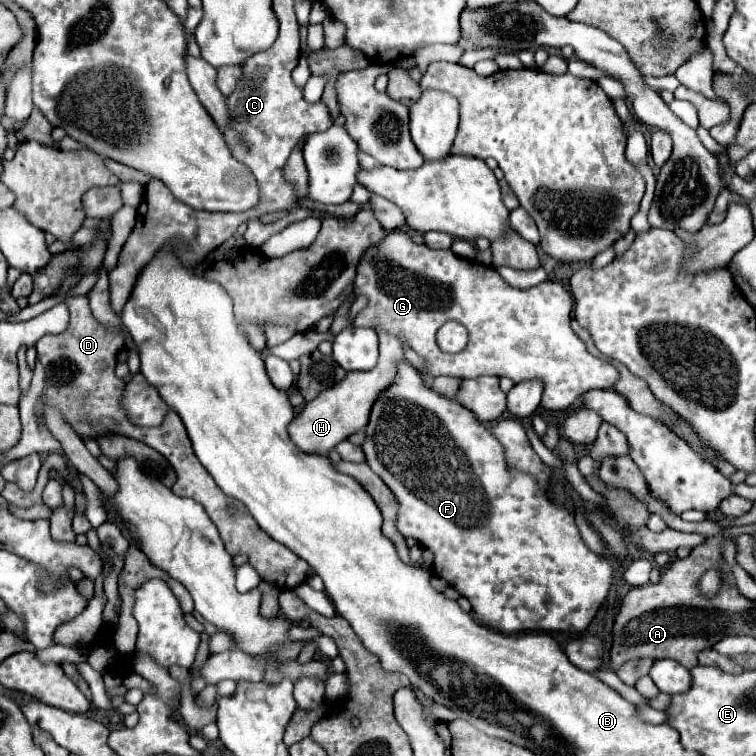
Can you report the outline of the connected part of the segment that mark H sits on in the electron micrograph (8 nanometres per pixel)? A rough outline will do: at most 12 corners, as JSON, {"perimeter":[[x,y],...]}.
{"perimeter":[[377,327],[379,363],[305,403],[289,439],[327,455],[365,427],[373,399],[403,359],[401,341]]}

